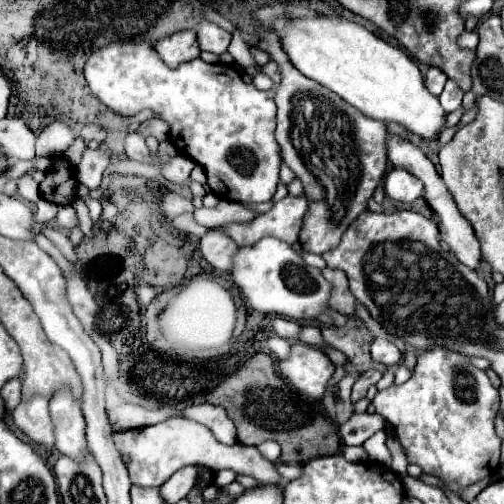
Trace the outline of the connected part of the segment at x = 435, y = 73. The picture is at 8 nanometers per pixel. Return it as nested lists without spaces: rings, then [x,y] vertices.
[[[430,67],[428,73],[426,73],[426,87],[430,89],[430,93],[434,95],[440,95],[442,89],[444,89],[444,83],[446,83],[446,73],[442,69],[434,69]]]

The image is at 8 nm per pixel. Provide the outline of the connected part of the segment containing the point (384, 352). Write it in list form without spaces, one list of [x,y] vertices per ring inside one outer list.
[[[378,337],[372,343],[372,359],[378,363],[384,363],[384,365],[398,365],[402,361],[402,353],[392,341]]]

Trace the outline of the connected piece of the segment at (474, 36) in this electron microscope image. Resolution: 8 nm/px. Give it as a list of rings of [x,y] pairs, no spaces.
[[[464,31],[464,33],[458,37],[458,45],[464,47],[464,49],[476,49],[476,45],[478,45],[478,33],[476,33],[476,31],[472,31],[472,33]]]

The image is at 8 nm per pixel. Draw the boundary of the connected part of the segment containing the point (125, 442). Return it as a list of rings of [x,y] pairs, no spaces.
[[[172,417],[162,423],[150,425],[150,427],[140,427],[140,429],[130,429],[130,431],[120,431],[112,435],[116,441],[116,449],[122,453],[122,457],[128,459],[128,471],[132,477],[132,485],[140,487],[160,487],[172,473],[186,465],[204,465],[212,471],[220,469],[234,469],[236,473],[250,475],[260,483],[282,483],[284,479],[276,473],[274,465],[266,461],[256,447],[244,447],[240,443],[226,447],[216,441],[212,431],[196,421],[190,419],[180,419]]]

